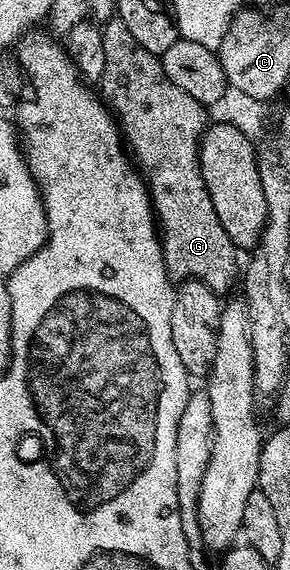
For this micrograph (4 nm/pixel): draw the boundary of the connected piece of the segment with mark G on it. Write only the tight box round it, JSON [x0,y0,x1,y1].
[97,21,237,296]

